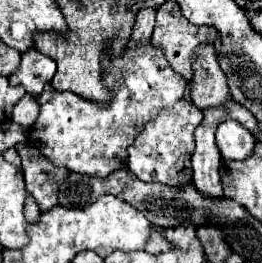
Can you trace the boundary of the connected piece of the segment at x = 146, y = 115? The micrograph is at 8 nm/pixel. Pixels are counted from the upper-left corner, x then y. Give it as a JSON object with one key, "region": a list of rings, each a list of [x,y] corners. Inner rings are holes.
{"region":[[[152,45],[124,51],[118,59],[104,61],[104,85],[112,91],[110,105],[98,105],[84,101],[74,93],[60,93],[52,87],[44,87],[36,97],[40,115],[28,129],[28,143],[56,167],[66,167],[92,177],[106,177],[112,171],[126,167],[126,149],[134,143],[134,137],[160,113],[160,109],[172,107],[186,91],[184,77],[176,75],[176,71],[168,67],[164,55]]]}

